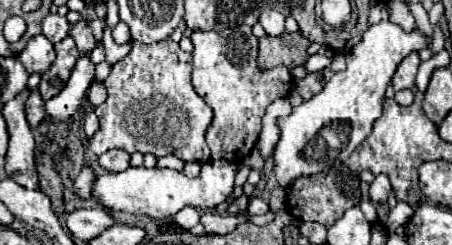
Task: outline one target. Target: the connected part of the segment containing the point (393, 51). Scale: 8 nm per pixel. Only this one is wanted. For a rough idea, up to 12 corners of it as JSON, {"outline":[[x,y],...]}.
{"outline":[[370,25],[312,99],[278,119],[274,173],[346,161],[382,115],[396,67],[432,45]]}

